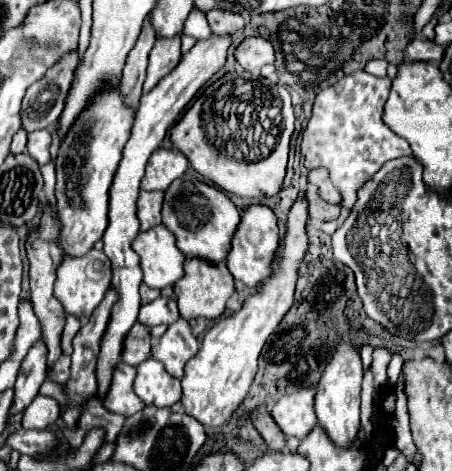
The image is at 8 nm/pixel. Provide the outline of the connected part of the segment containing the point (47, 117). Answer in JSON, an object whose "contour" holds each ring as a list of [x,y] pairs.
{"contour":[[[77,50],[63,54],[61,60],[53,64],[43,78],[39,78],[27,88],[21,108],[23,128],[27,132],[51,128],[55,124],[63,110],[63,102],[69,92],[77,62],[79,62]]]}

